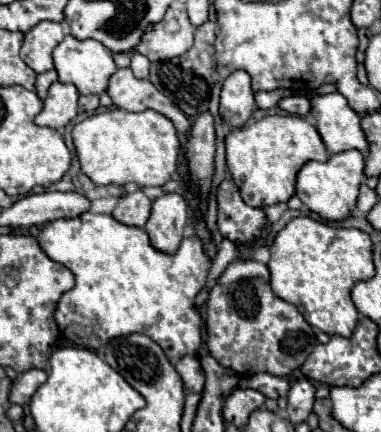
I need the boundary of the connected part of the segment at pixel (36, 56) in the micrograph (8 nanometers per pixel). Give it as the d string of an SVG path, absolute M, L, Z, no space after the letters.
M39 22L25 34L25 42L21 46L23 62L33 68L37 74L53 70L51 52L59 40L63 40L63 26L59 22Z

